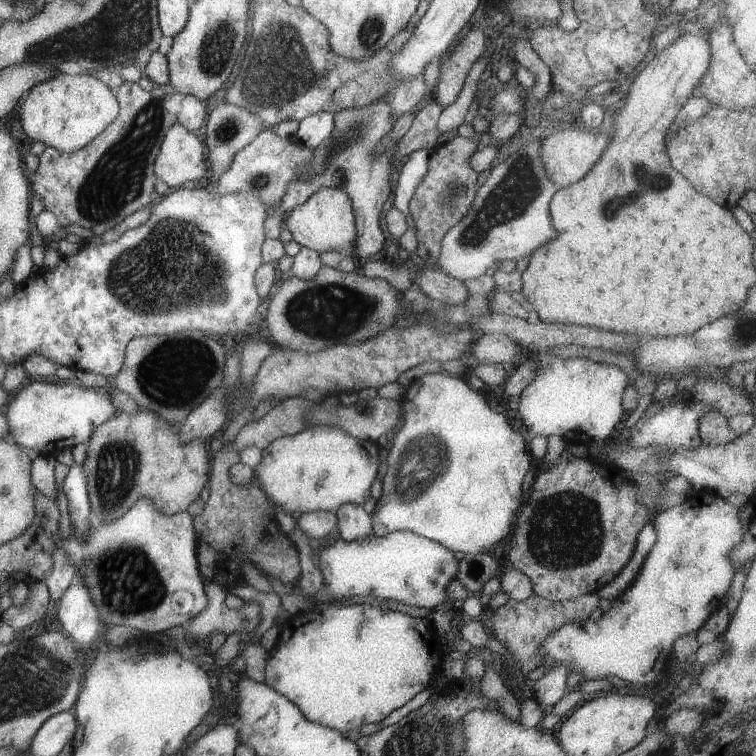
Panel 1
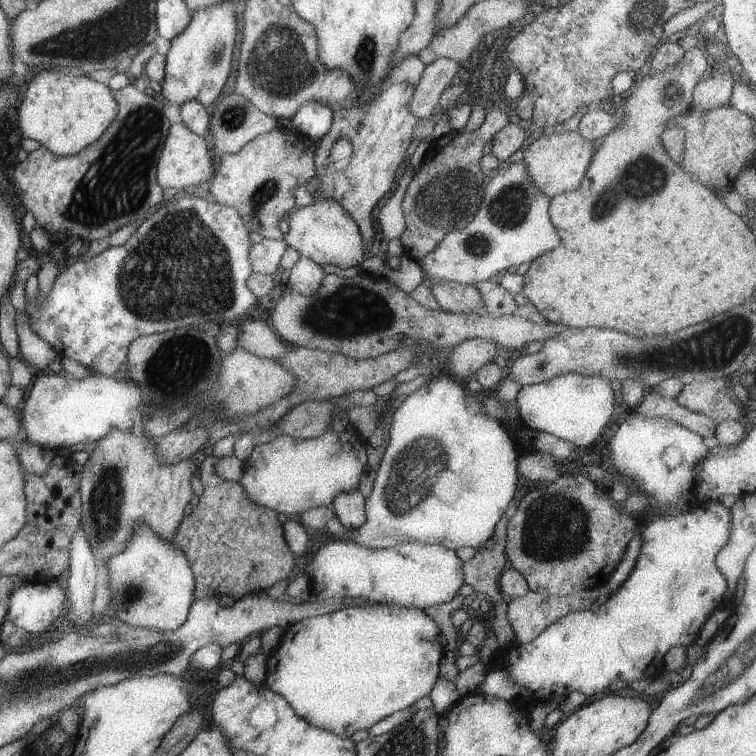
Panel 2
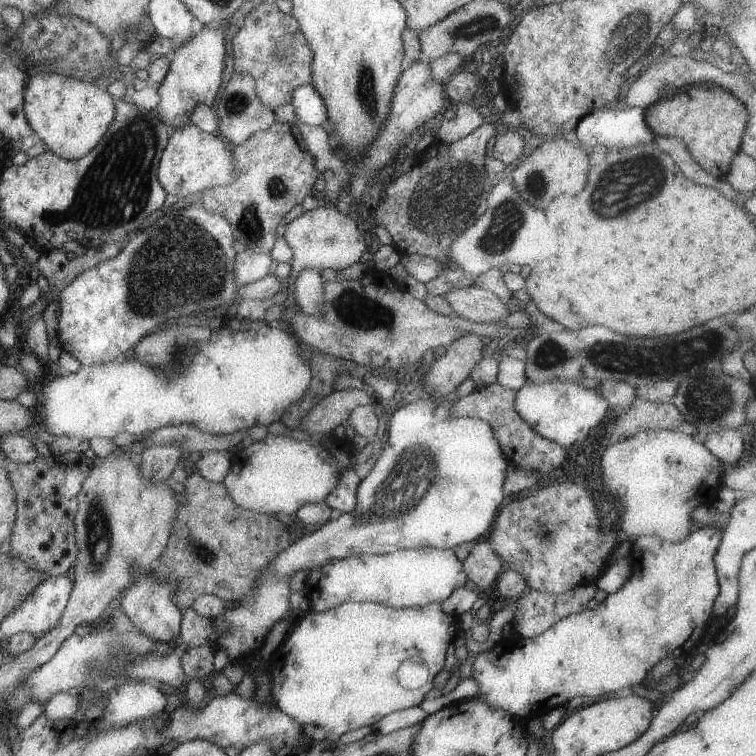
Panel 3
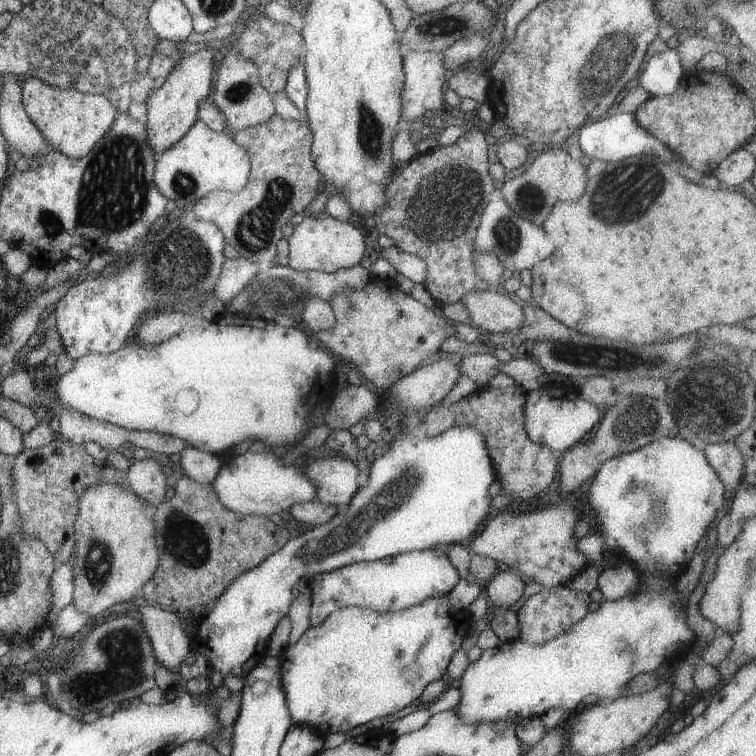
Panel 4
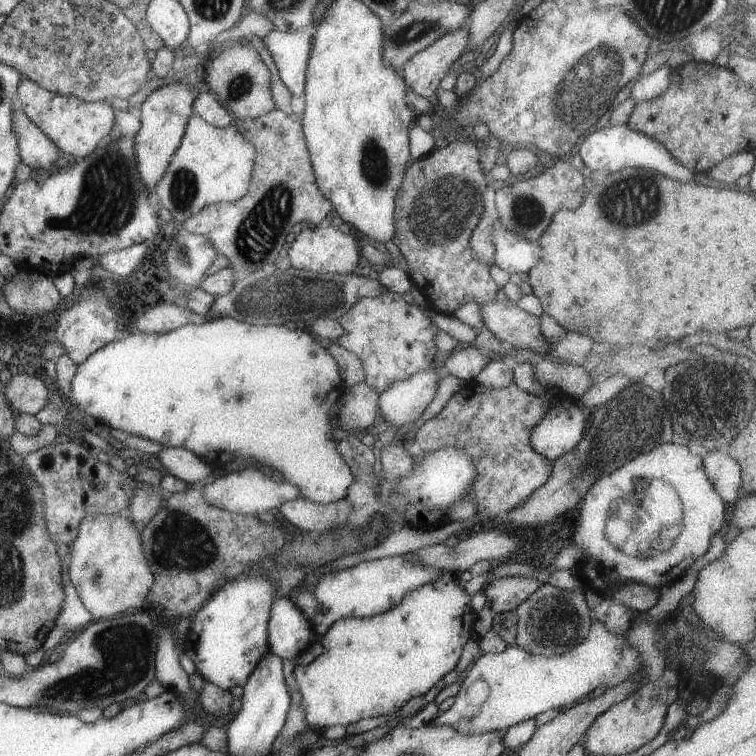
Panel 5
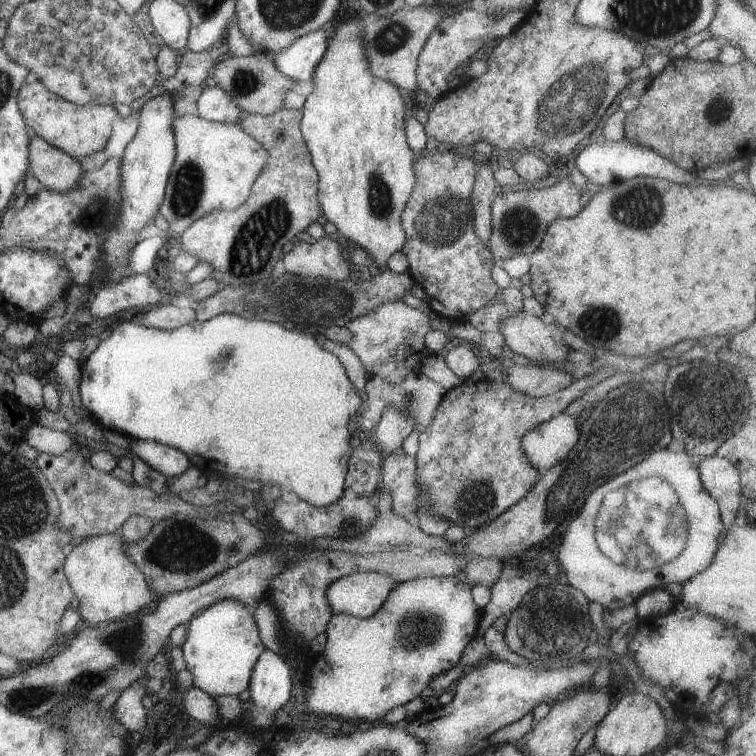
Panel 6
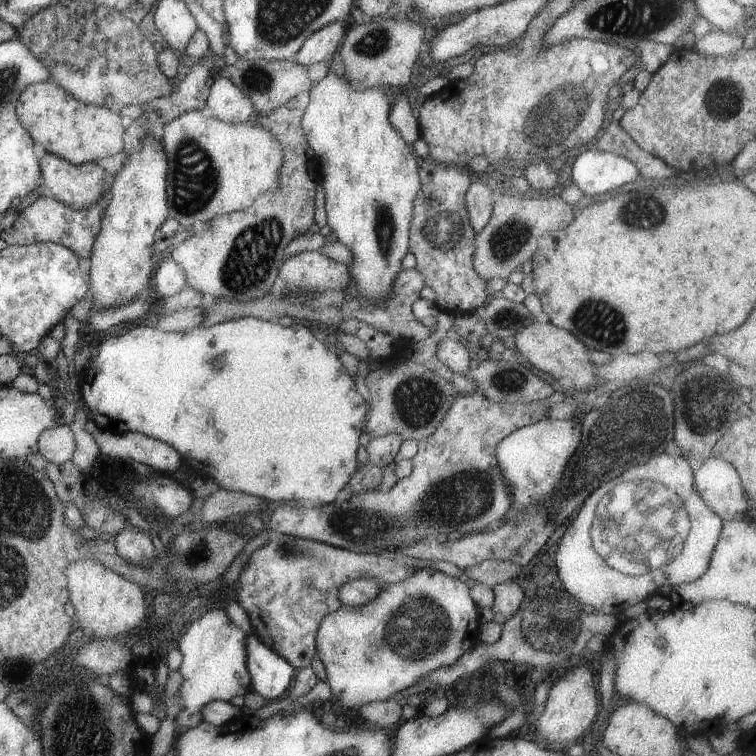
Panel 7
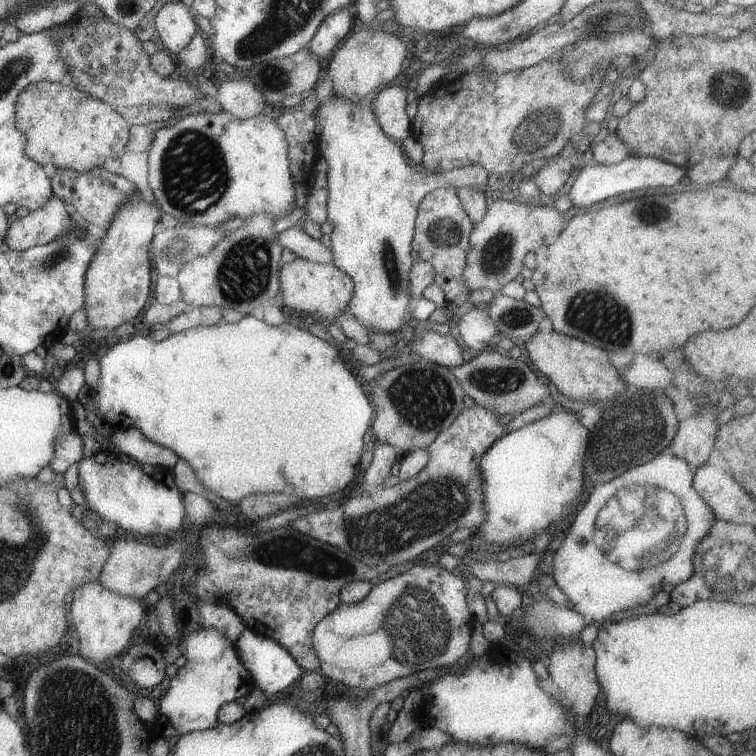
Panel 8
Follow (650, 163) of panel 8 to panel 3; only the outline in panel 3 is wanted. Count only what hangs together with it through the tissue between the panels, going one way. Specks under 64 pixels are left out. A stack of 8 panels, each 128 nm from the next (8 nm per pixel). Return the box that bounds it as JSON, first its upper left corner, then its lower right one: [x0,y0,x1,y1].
[574,107,655,151]

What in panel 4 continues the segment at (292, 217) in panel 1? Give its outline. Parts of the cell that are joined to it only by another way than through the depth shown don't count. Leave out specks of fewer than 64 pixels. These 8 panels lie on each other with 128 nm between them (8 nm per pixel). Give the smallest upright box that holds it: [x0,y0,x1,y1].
[288,215,363,273]

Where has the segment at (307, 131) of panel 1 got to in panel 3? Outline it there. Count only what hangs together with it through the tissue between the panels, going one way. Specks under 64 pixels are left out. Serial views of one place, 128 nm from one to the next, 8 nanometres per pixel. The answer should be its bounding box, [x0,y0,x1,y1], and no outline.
[290,83,326,126]

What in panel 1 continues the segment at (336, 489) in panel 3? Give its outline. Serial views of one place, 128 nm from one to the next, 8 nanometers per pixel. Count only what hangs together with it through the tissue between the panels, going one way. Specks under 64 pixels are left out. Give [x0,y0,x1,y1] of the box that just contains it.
[335,504,371,542]

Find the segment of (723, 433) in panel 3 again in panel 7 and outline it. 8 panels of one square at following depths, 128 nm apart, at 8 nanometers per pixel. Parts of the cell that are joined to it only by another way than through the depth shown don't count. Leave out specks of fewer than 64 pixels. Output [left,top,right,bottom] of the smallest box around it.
[693,454,747,520]

